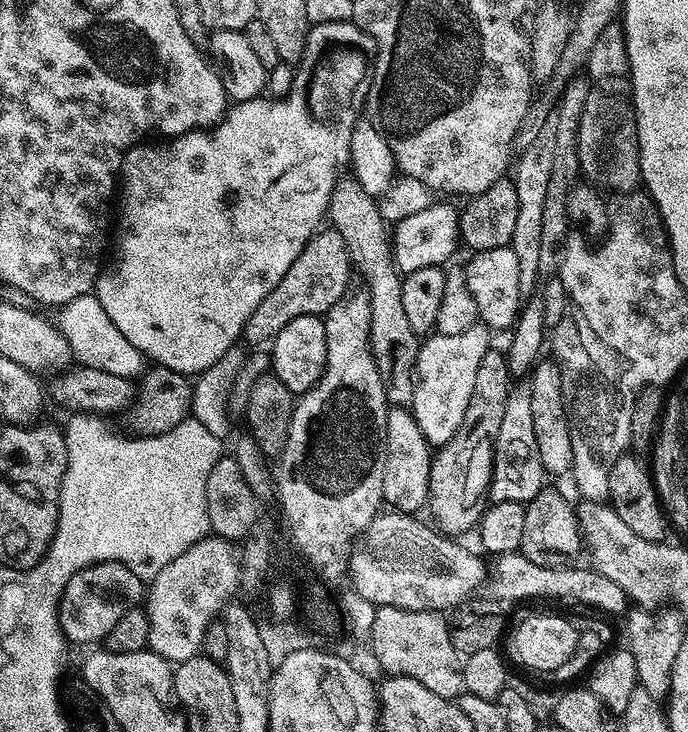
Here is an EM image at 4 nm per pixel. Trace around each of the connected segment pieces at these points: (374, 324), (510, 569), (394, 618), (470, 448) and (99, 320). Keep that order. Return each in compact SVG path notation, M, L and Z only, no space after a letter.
M344 178L337 184L326 216L331 227L342 234L353 269L368 287L366 310L370 314L369 342L384 380L387 400L395 407L409 407L416 393L413 369L422 340L411 328L410 321L406 319L406 309L402 307L402 276L392 259L390 224L380 213L379 203L373 196L366 194L366 190L362 190L355 178Z
M507 552L491 561L486 576L487 595L499 602L506 600L569 600L572 604L585 604L588 608L597 608L600 612L627 613L630 599L622 587L600 574L591 566L585 568L562 568L566 566L538 565L519 552Z
M394 606L377 607L370 651L385 668L385 673L414 678L422 682L426 690L434 690L434 694L455 701L464 692L464 666L461 654L456 652L451 641L449 621L440 616L443 615L436 610L423 612Z
M489 350L478 368L473 396L466 408L465 420L454 438L432 457L427 507L432 508L435 527L452 538L477 527L486 511L488 487L492 481L492 449L506 414L510 391L508 358L503 351Z
M96 295L74 298L59 305L58 312L59 330L66 338L72 351L72 359L77 365L94 370L106 370L106 374L118 374L129 378L136 378L140 371L145 371L146 357L120 333L118 326L114 326L110 318L106 318L106 310L102 310Z

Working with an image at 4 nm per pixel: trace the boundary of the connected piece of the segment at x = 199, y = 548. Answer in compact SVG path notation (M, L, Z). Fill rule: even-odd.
M209 534L194 542L190 550L171 560L146 588L148 648L163 660L179 662L197 655L209 626L241 591L241 560L233 541Z

